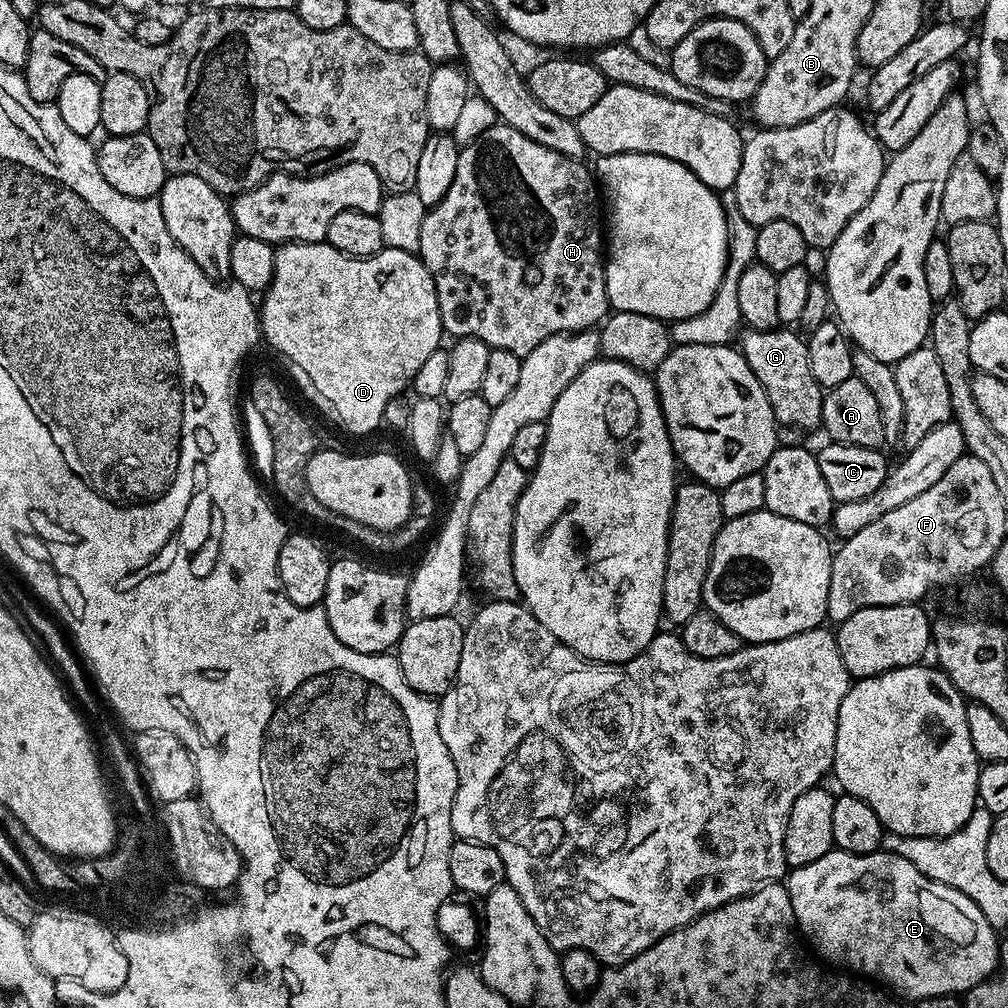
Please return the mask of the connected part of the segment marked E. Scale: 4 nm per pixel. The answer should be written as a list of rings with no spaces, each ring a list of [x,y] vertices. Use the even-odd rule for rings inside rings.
[[[833,850],[827,852],[822,858],[818,858],[818,862],[810,862],[810,866],[791,869],[786,876],[786,887],[790,894],[790,902],[794,906],[799,931],[803,933],[806,940],[806,935],[808,935],[809,941],[807,940],[807,943],[813,949],[816,947],[825,956],[825,958],[823,957],[825,961],[833,960],[834,963],[841,964],[841,966],[836,966],[847,970],[849,973],[859,974],[861,977],[877,976],[878,979],[885,980],[890,987],[897,988],[898,991],[905,992],[908,996],[923,998],[925,996],[963,994],[997,971],[1000,962],[1000,940],[997,929],[992,928],[990,922],[986,922],[986,914],[982,914],[982,910],[978,910],[978,906],[974,906],[974,902],[970,902],[970,898],[966,898],[966,894],[926,878],[926,874],[922,874],[917,868],[910,866],[910,862],[906,862],[906,858],[896,856],[893,852],[881,850],[859,856],[858,854]]]

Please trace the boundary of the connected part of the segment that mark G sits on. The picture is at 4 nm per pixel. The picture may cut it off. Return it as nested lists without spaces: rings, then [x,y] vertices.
[[[781,326],[771,332],[759,332],[745,327],[739,333],[738,351],[744,355],[744,361],[754,370],[754,378],[766,390],[766,398],[776,416],[777,425],[788,428],[821,427],[822,402],[825,389],[810,374],[808,345],[795,331]]]

